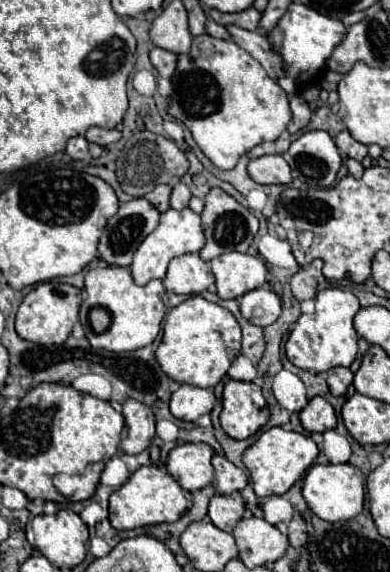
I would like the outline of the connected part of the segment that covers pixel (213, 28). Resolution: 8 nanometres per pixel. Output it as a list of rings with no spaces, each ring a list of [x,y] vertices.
[[[208,19],[208,23],[206,23],[206,33],[212,35],[212,37],[216,37],[216,39],[226,39],[226,41],[232,39],[232,35],[228,33],[228,29],[222,27],[222,25],[218,25],[218,23],[214,23],[212,19]]]

